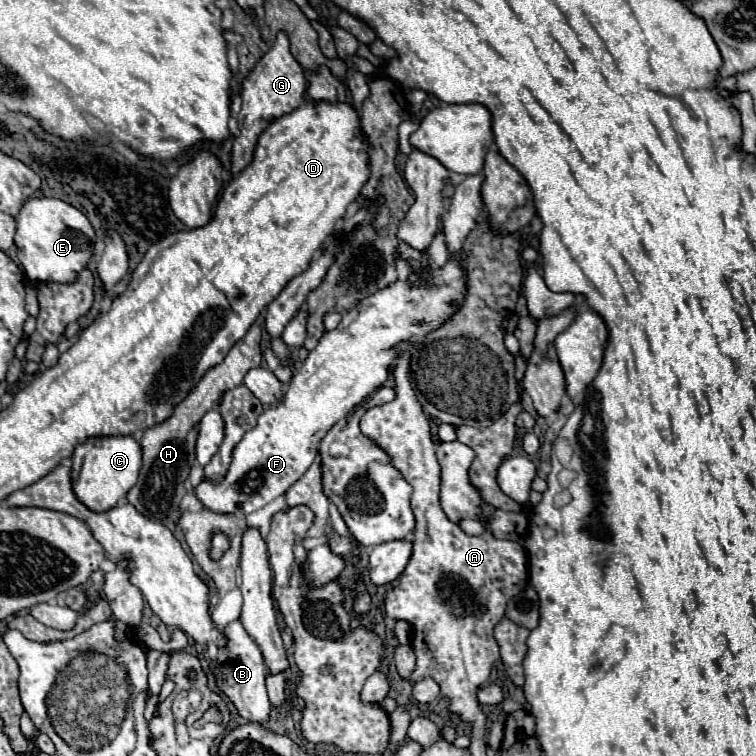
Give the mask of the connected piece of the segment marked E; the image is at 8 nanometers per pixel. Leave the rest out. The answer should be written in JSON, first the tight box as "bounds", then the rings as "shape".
{"bounds":[16,197,94,283],"shape":[[[34,197],[26,201],[20,209],[16,227],[16,247],[18,259],[26,271],[26,277],[32,283],[38,281],[56,281],[70,283],[76,279],[78,271],[82,271],[92,257],[92,241],[94,229],[86,215],[72,207],[66,201],[50,199],[50,197]]]}

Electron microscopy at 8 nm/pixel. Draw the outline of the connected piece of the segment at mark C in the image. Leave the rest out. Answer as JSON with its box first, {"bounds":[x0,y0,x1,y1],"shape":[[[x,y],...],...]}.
{"bounds":[72,437,142,513],"shape":[[[102,437],[88,439],[78,445],[72,455],[72,489],[78,501],[94,513],[104,513],[106,509],[114,509],[118,501],[122,501],[130,487],[138,481],[138,473],[142,467],[142,447],[134,441],[134,437]]]}

